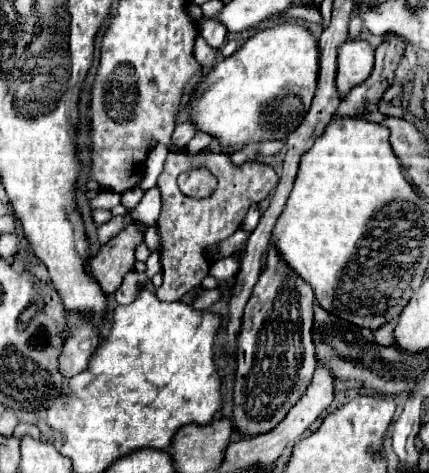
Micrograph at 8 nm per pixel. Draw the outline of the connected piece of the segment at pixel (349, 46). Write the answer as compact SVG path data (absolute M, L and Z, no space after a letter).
M348 40L338 48L336 88L340 94L348 94L354 86L362 84L372 70L374 50L366 40Z

